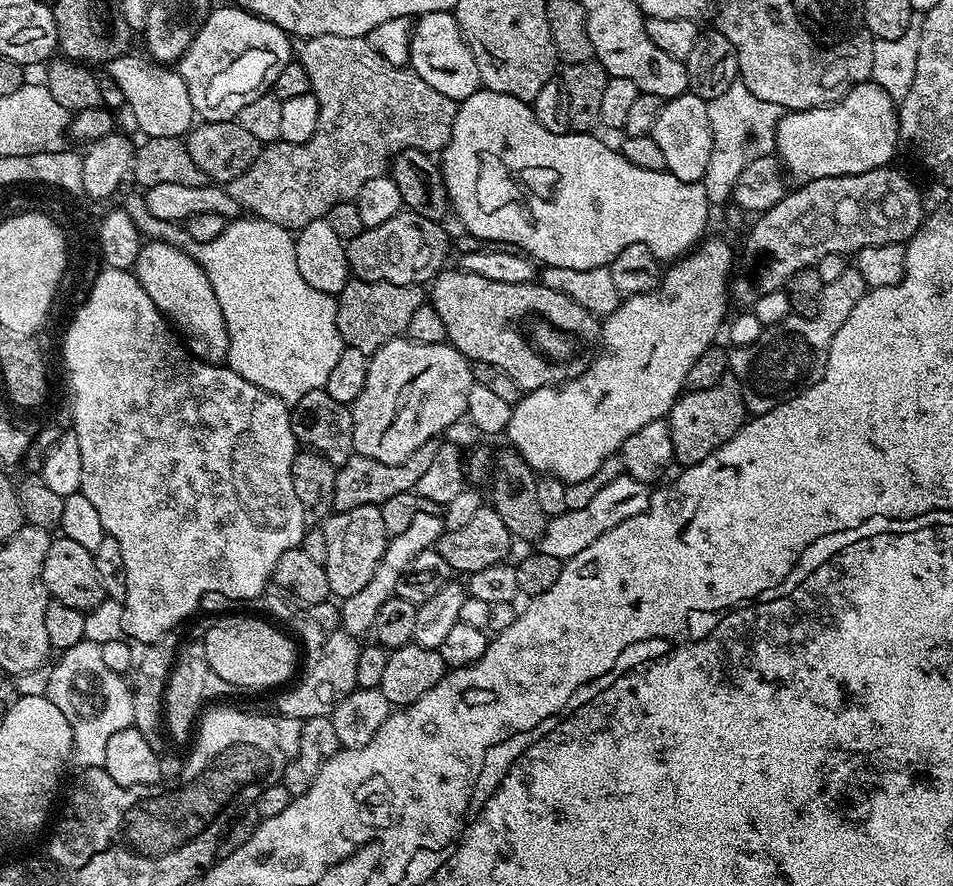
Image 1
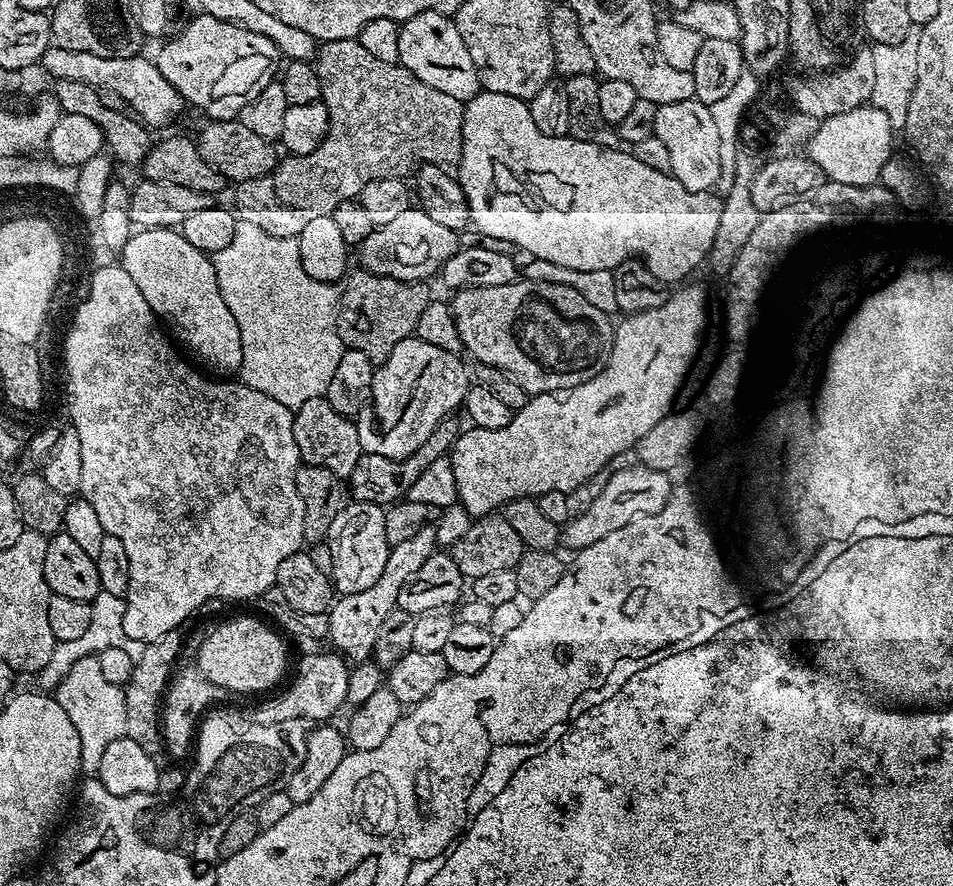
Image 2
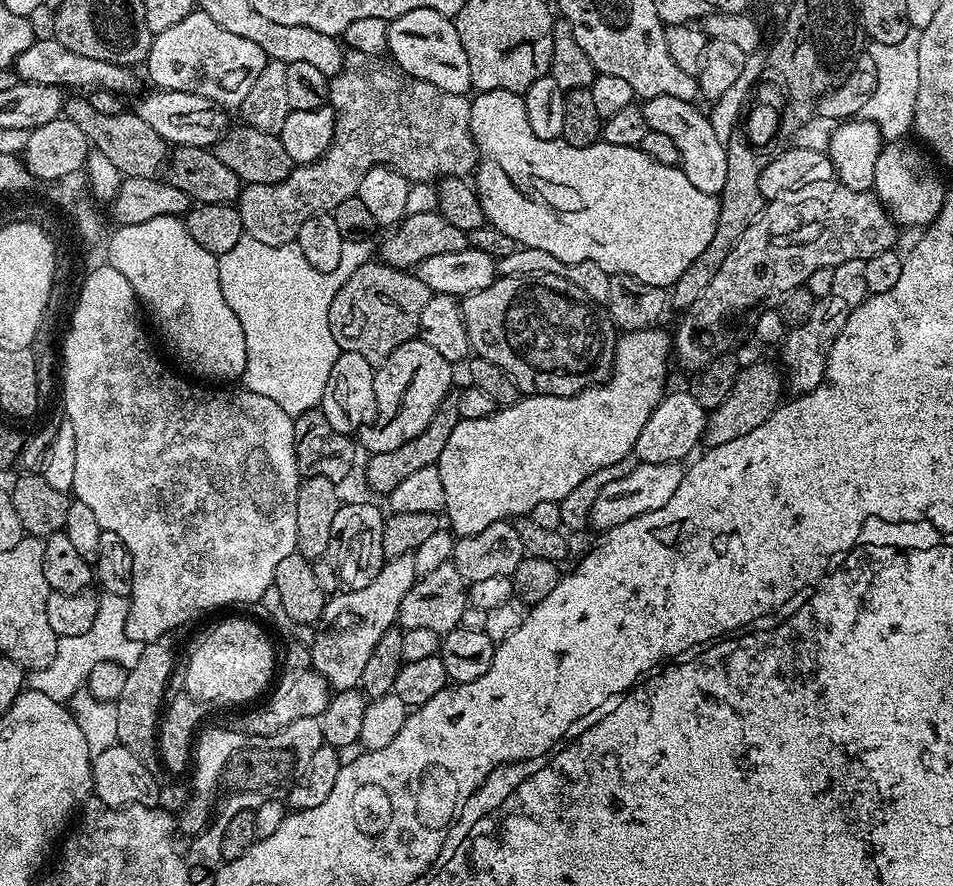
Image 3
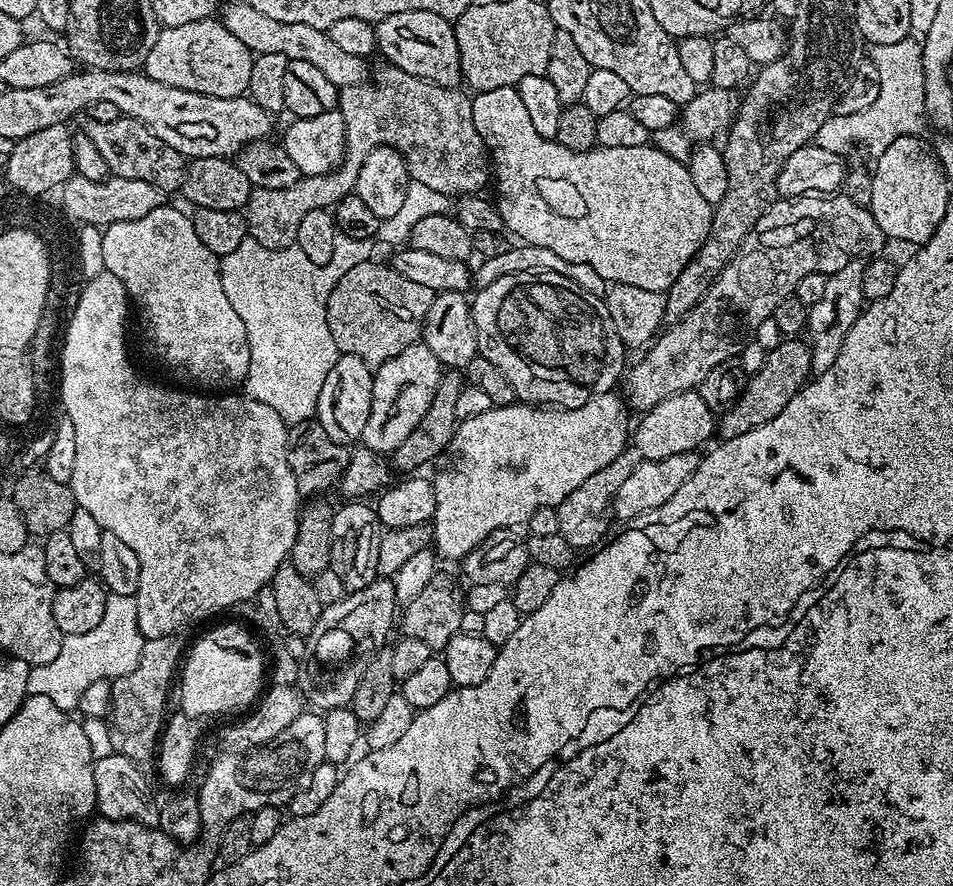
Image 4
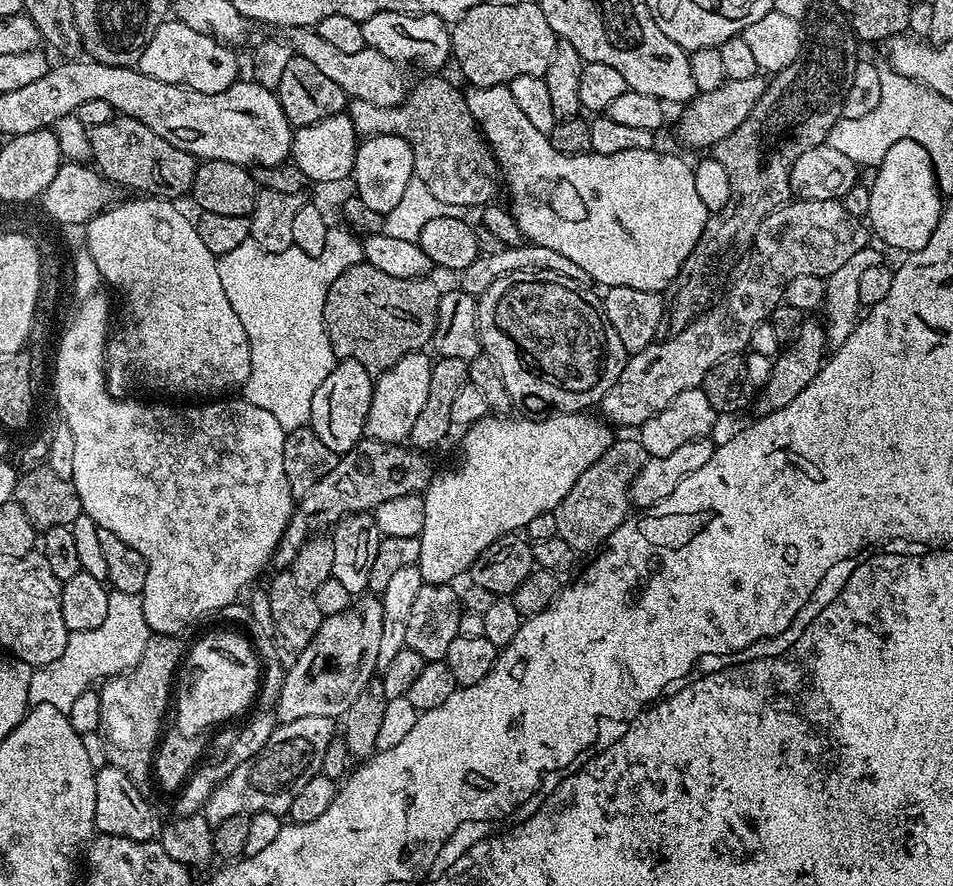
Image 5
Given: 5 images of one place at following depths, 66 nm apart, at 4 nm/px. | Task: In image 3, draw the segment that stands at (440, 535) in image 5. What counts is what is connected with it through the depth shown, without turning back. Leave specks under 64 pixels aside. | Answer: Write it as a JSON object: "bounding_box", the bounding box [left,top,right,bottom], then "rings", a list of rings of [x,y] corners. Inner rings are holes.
{"bounding_box":[435,326,674,537],"rings":[[[653,326],[623,333],[616,342],[611,376],[577,396],[525,395],[486,418],[460,419],[435,464],[438,474],[442,474],[442,490],[446,493],[444,512],[451,531],[457,537],[469,536],[499,520],[527,517],[538,502],[566,498],[594,470],[622,462],[622,458],[631,455],[642,426],[646,426],[650,414],[666,395],[664,383],[668,380],[668,359],[674,356],[674,340],[662,329]]]}

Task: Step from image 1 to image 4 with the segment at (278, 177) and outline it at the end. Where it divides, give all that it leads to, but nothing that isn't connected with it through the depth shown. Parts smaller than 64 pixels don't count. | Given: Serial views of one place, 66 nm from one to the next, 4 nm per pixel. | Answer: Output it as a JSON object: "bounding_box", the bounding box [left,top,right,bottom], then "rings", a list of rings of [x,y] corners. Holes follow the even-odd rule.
{"bounding_box":[242,67,490,248],"rings":[[[383,67],[377,72],[375,69],[370,82],[340,89],[338,111],[346,122],[346,146],[344,161],[336,167],[335,172],[301,176],[300,180],[294,182],[292,186],[286,186],[285,189],[253,187],[248,205],[242,210],[251,239],[267,248],[293,247],[298,234],[298,222],[302,222],[302,218],[306,218],[310,210],[331,209],[343,196],[353,195],[358,182],[358,170],[362,170],[362,162],[376,148],[393,148],[394,151],[402,153],[408,164],[408,175],[411,179],[431,186],[433,190],[438,190],[449,198],[480,194],[485,191],[483,188],[487,184],[489,187],[490,157],[482,134],[478,134],[478,126],[474,126],[472,96],[467,91],[460,92],[459,87],[438,86],[414,74],[406,74],[400,68]]]}

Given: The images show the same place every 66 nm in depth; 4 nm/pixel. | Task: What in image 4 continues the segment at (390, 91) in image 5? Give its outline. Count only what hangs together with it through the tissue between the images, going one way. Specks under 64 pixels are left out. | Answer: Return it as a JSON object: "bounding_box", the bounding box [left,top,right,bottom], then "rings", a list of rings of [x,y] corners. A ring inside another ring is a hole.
{"bounding_box":[222,2,370,89],"rings":[[[242,2],[225,6],[222,23],[226,30],[230,30],[230,34],[234,34],[234,38],[238,38],[238,42],[242,42],[242,46],[246,46],[252,53],[282,54],[288,60],[311,62],[339,89],[362,84],[369,79],[370,68],[368,72],[367,66],[364,65],[367,64],[365,57],[345,54],[323,28],[302,26],[302,22],[278,22],[275,18],[254,10],[254,6],[246,6]]]}

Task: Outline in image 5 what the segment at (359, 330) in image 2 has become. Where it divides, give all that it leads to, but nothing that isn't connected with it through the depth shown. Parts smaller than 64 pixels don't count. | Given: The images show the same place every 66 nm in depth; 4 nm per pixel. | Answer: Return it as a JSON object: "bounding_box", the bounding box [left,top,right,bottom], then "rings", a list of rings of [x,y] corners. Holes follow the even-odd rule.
{"bounding_box":[324,262,442,372],"rings":[[[367,262],[350,266],[330,286],[324,303],[324,328],[340,360],[362,362],[369,372],[385,372],[398,358],[432,343],[442,295],[432,278],[393,278]]]}

